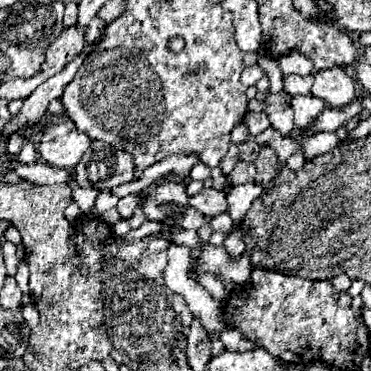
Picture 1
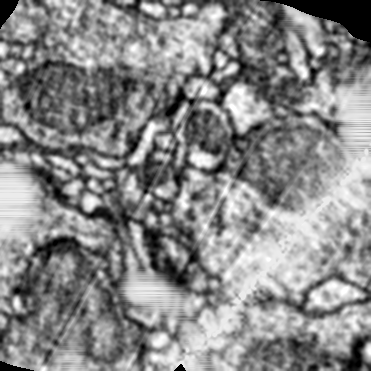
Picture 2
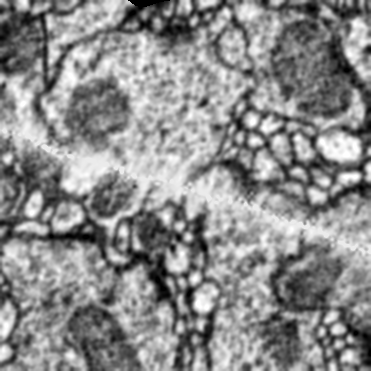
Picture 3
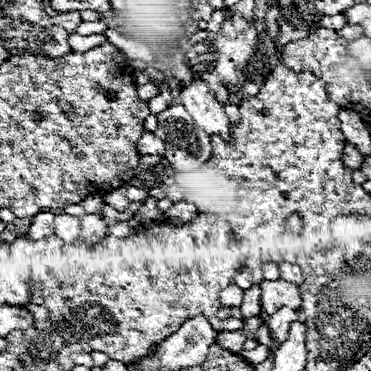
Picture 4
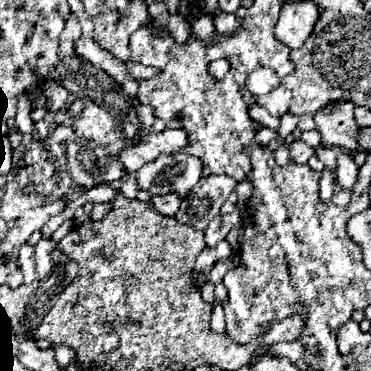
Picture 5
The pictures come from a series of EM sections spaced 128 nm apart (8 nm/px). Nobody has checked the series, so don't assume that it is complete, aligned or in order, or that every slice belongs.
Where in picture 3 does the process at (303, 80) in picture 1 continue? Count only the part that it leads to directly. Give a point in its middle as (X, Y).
(304, 150)

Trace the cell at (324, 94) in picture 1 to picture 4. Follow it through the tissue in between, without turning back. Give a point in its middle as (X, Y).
(289, 359)

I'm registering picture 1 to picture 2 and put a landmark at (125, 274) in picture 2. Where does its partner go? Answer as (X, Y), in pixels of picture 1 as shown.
(277, 193)

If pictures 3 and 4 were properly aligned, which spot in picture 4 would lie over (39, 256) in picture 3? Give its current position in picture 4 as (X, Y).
(109, 65)

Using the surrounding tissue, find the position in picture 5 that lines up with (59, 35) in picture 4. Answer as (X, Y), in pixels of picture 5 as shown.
(43, 283)

